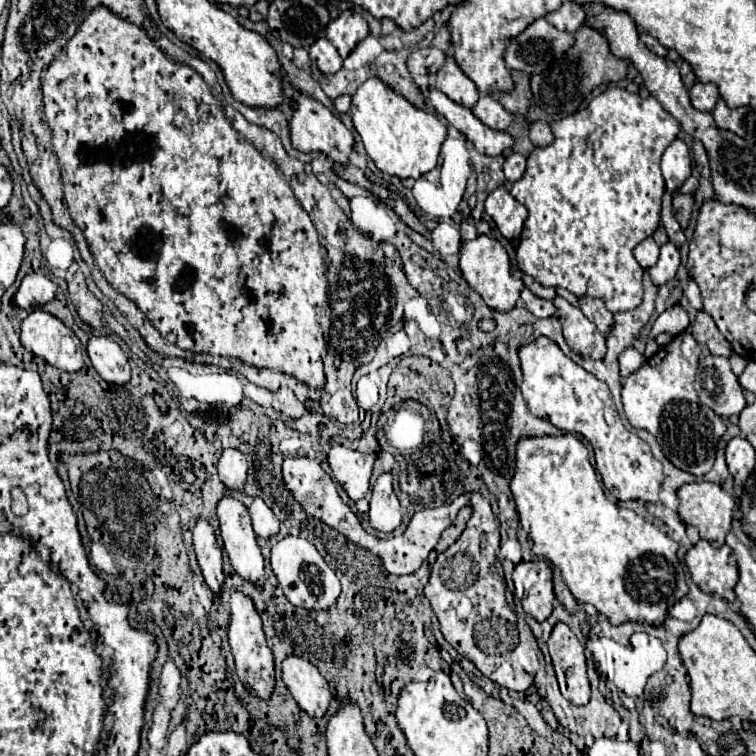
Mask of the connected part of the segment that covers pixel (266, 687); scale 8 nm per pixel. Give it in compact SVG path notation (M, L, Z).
M234 589L230 595L230 627L228 627L228 643L232 649L232 655L236 659L236 673L240 681L260 697L268 699L274 687L274 659L272 651L266 645L266 637L262 631L262 621L256 611L256 605L252 597L244 595L242 591Z

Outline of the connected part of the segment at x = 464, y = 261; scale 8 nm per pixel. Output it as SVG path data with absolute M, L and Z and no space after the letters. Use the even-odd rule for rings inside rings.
M478 235L474 241L464 241L460 249L460 271L468 285L484 299L484 303L494 311L510 311L516 301L520 299L520 293L524 289L524 283L512 277L510 271L510 259L506 249L488 235Z

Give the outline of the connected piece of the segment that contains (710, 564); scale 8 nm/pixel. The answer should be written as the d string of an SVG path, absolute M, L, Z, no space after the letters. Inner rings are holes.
M700 539L688 553L686 565L692 581L708 595L718 595L726 601L734 601L734 587L738 583L738 565L730 545L712 547Z

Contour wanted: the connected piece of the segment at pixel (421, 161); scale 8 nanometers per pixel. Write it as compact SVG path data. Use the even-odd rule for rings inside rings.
M368 79L360 85L352 97L350 117L376 167L382 173L396 175L400 179L420 179L420 175L432 171L436 167L440 147L448 137L446 125L436 115L412 107L402 95L384 87L380 79Z

